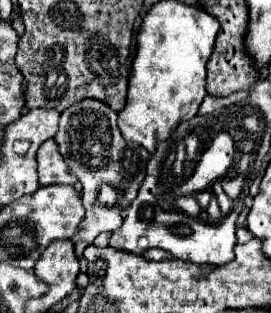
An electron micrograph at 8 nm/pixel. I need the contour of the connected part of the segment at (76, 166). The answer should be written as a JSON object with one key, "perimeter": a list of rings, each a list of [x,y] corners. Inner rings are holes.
{"perimeter":[[[97,99],[79,101],[63,111],[55,141],[71,173],[83,185],[81,199],[87,209],[83,229],[71,241],[77,243],[83,239],[91,243],[99,233],[119,229],[121,209],[131,205],[131,201],[137,197],[139,185],[145,179],[149,153],[141,145],[123,139],[117,127],[117,113],[107,103],[101,103]]]}

